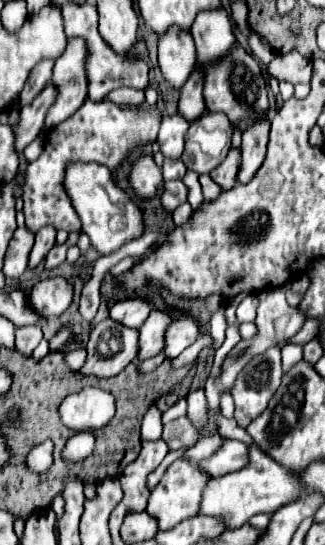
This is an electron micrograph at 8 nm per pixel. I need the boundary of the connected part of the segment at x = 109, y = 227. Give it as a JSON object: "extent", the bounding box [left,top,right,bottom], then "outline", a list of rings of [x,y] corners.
{"extent":[66,164,144,256],"outline":[[[70,164],[66,168],[66,192],[70,192],[72,204],[82,220],[82,230],[90,236],[92,246],[98,250],[98,254],[106,256],[116,252],[120,246],[124,246],[130,240],[140,238],[144,228],[144,216],[134,198],[124,192],[120,186],[116,186],[110,170],[100,164]]]}

